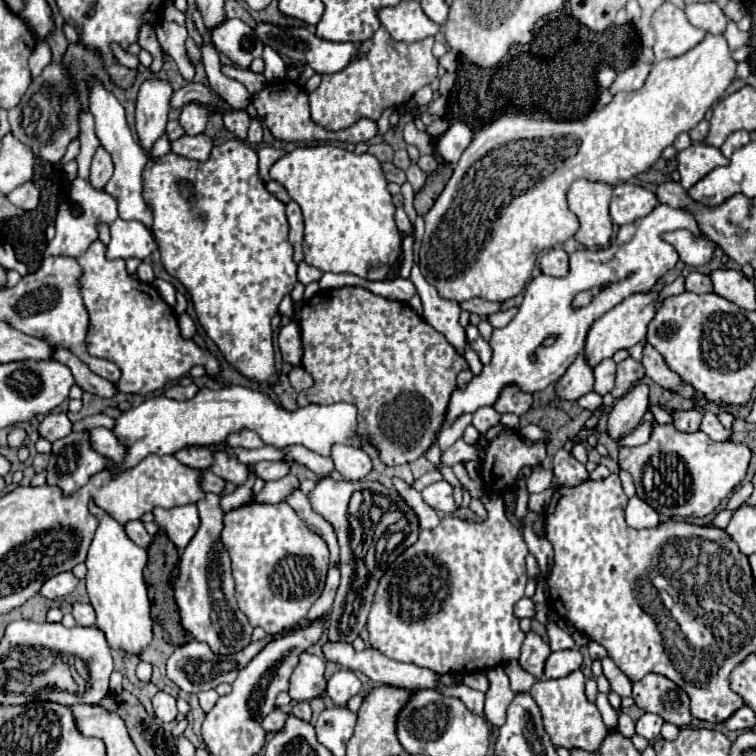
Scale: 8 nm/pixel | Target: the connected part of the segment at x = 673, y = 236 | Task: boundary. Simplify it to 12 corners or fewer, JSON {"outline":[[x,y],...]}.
{"outline":[[687,229],[665,233],[679,261],[695,267],[709,263],[717,247],[703,233]]}

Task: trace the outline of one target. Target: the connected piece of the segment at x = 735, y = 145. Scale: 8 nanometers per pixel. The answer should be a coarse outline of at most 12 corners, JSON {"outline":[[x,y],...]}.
{"outline":[[735,131],[723,143],[721,153],[731,153],[751,141],[747,131]]}

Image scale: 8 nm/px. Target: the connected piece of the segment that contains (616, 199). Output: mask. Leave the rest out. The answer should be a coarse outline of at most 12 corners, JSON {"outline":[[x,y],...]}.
{"outline":[[641,185],[613,187],[611,219],[625,225],[651,213],[657,195]]}

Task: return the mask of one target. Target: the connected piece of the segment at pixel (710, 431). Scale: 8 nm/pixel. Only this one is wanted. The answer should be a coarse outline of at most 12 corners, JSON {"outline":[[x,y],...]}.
{"outline":[[713,413],[703,415],[701,431],[713,441],[729,441],[725,429]]}

